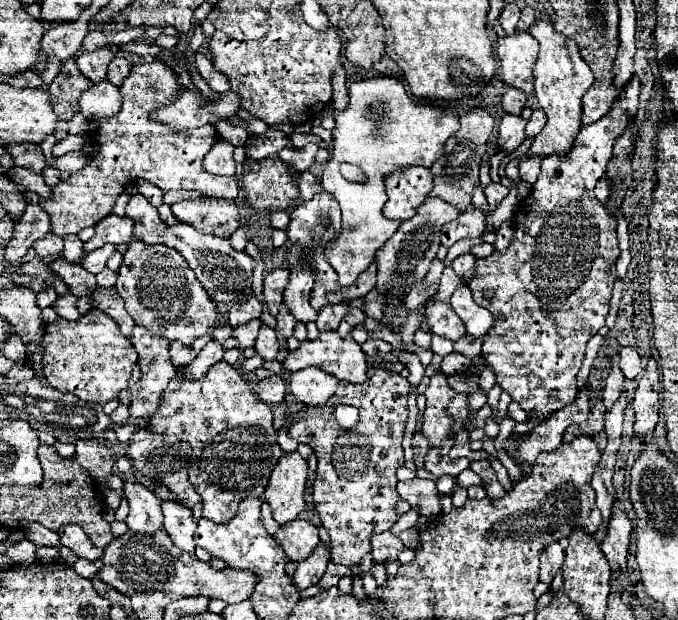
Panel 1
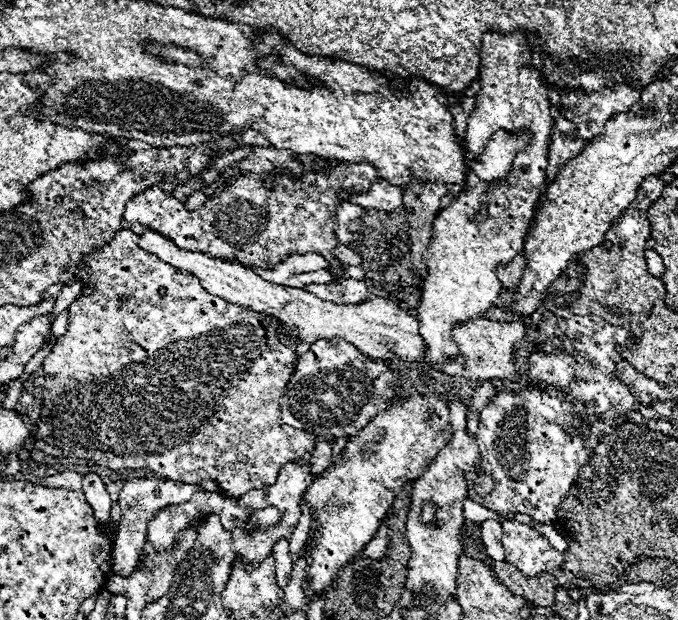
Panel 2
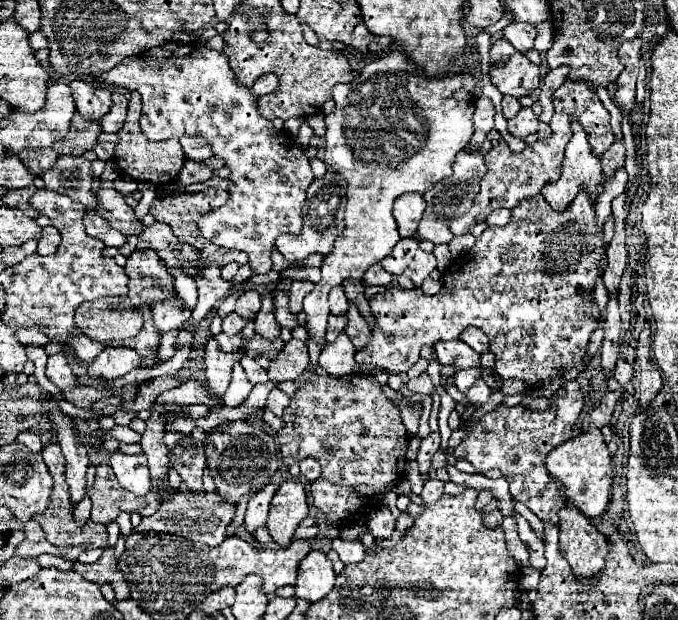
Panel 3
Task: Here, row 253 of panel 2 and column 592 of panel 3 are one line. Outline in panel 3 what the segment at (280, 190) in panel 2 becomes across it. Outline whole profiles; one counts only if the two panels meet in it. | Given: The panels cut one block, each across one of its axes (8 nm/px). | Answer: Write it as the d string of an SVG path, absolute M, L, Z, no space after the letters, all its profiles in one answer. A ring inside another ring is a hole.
M580 190L574 198L574 202L570 206L566 206L566 210L556 212L552 210L552 206L546 202L546 198L542 194L536 194L536 198L528 198L522 200L514 210L512 210L512 222L504 228L498 226L488 226L478 238L476 244L472 246L470 252L454 258L454 262L448 266L448 270L444 272L444 284L442 290L434 296L426 296L420 288L412 288L412 290L404 290L404 288L386 288L384 294L374 296L374 300L370 302L370 310L376 316L378 326L372 330L372 340L364 350L356 352L356 362L358 364L368 364L368 366L378 366L396 374L406 374L420 358L420 348L422 346L432 346L436 340L456 340L458 334L464 330L464 326L476 326L480 328L488 338L490 338L490 352L496 356L496 364L494 364L494 372L504 378L504 380L522 380L528 386L540 384L540 382L552 382L556 376L560 376L562 372L572 370L574 366L578 366L582 362L582 356L586 354L588 348L588 340L590 334L596 330L598 322L592 316L592 306L594 306L594 288L598 284L598 280L602 280L602 272L604 272L604 234L596 224L596 210L594 210L594 202L592 196L588 194L588 190Z

